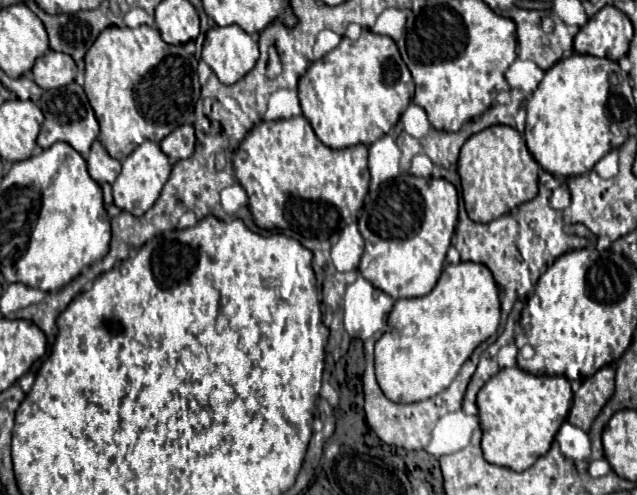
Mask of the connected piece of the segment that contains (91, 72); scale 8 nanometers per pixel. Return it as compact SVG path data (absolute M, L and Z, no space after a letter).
M152 26L106 28L86 52L84 92L100 124L98 140L116 160L126 158L142 140L160 142L182 124L194 122L196 58L184 46L166 44Z

